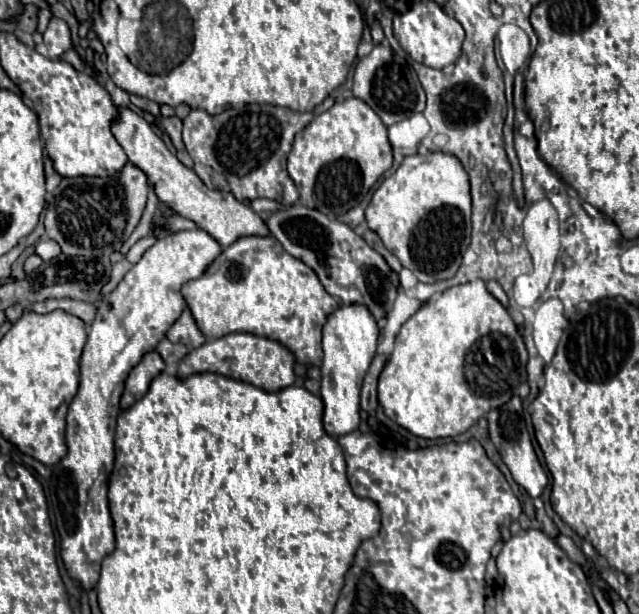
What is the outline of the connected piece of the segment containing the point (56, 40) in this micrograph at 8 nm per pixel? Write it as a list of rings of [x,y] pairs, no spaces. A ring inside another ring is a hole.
[[[58,17],[50,19],[48,29],[44,33],[44,45],[48,47],[48,57],[50,59],[60,57],[64,51],[68,51],[72,47],[70,29],[62,19],[58,19]]]

